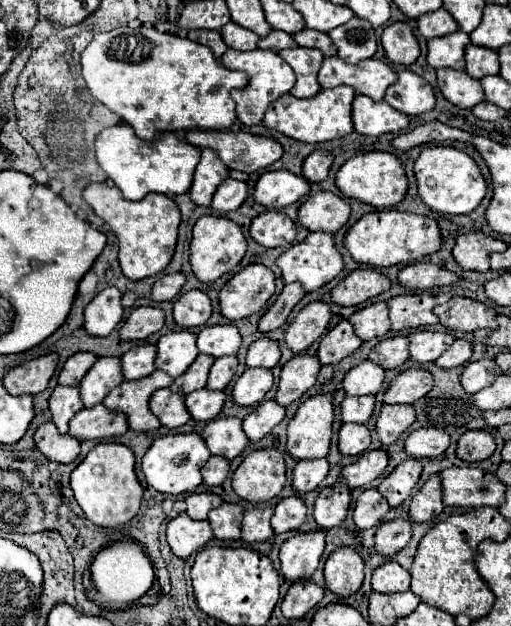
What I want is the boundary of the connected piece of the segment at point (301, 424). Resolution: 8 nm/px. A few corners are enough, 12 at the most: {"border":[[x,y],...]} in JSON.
{"border":[[308,398],[288,424],[294,460],[326,458],[332,398]]}

